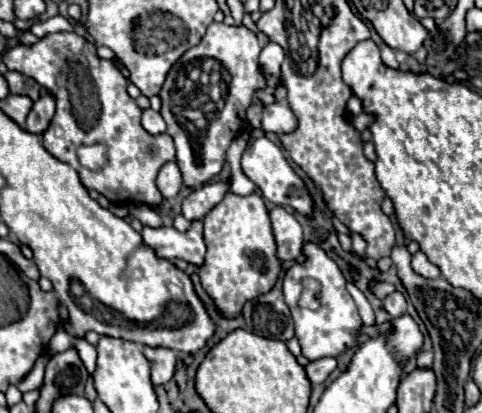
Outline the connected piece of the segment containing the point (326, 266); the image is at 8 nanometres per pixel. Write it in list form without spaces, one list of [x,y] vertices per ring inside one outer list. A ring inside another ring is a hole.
[[[307,243],[303,247],[303,253],[307,255],[307,261],[303,265],[295,263],[283,277],[283,295],[285,295],[285,301],[291,309],[291,315],[293,315],[293,321],[295,321],[295,335],[301,343],[301,351],[303,355],[309,359],[309,361],[315,361],[315,359],[323,359],[323,357],[337,357],[353,347],[357,347],[357,335],[363,327],[361,323],[361,317],[357,313],[357,305],[353,301],[353,297],[349,295],[349,291],[345,289],[347,281],[343,277],[343,273],[339,271],[337,263],[333,259],[329,259],[325,255],[325,251],[313,243]],[[303,279],[315,279],[319,281],[319,309],[303,309],[299,307],[299,297],[301,297],[301,291],[303,291]]]

